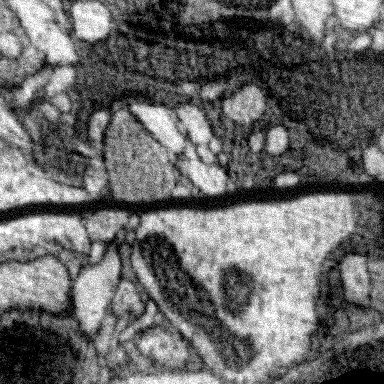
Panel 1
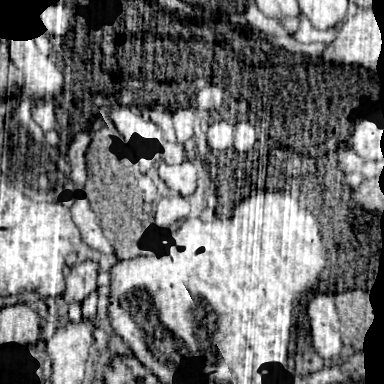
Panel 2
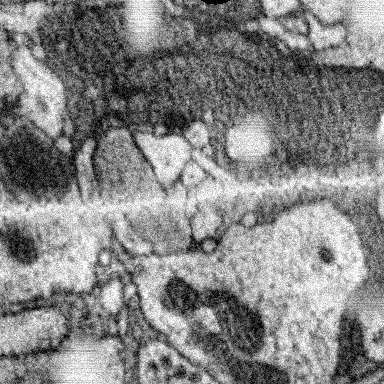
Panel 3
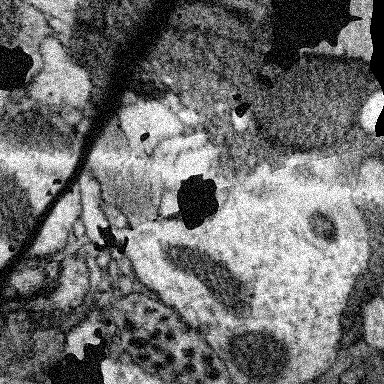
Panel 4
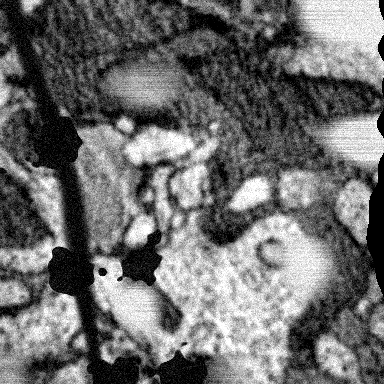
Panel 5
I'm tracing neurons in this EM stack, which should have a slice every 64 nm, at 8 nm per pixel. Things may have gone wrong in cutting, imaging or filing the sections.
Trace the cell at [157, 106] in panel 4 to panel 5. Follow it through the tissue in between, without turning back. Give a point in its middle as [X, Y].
[152, 145]

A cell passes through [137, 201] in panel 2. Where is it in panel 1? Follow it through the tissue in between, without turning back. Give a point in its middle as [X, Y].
[142, 174]

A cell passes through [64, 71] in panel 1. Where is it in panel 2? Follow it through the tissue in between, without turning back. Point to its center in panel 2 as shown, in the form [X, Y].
[38, 169]

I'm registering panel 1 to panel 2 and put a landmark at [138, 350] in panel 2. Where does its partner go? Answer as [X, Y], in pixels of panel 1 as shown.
[160, 300]

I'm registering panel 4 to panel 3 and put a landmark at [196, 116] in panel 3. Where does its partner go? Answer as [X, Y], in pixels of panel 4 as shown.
[171, 87]

